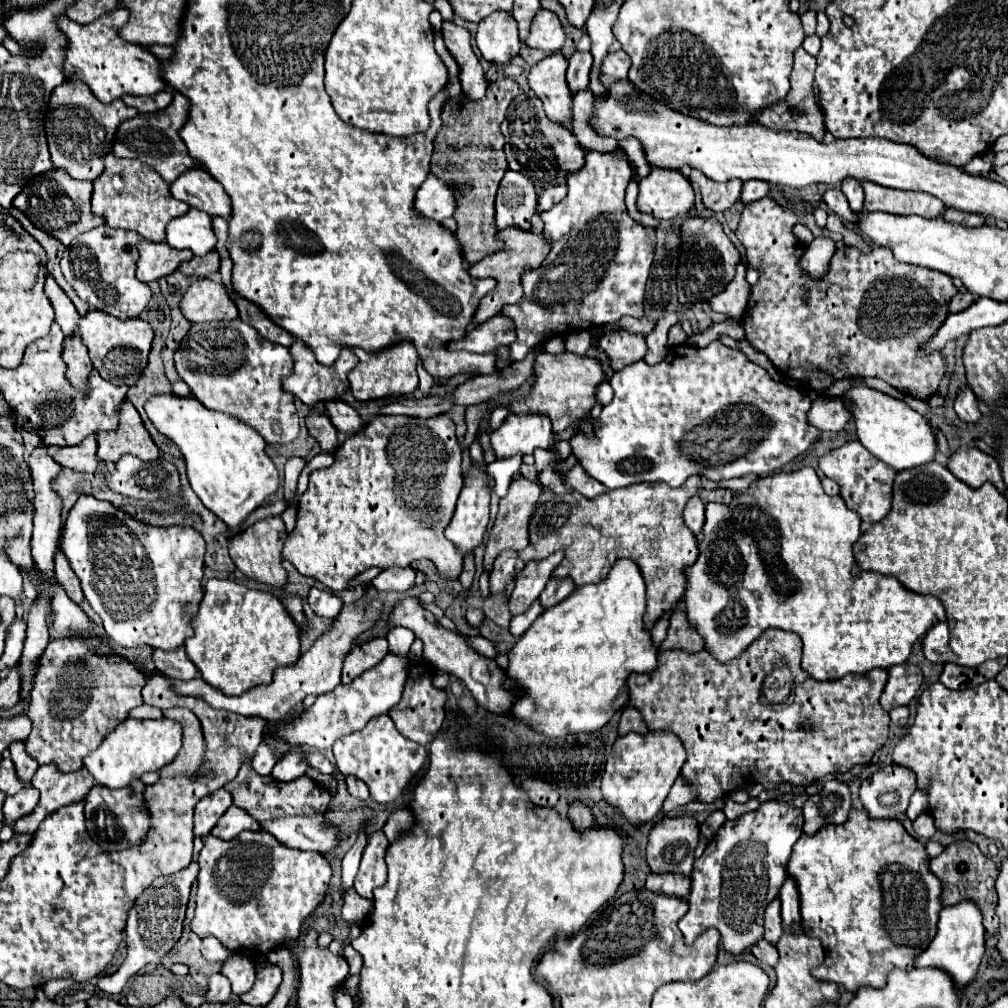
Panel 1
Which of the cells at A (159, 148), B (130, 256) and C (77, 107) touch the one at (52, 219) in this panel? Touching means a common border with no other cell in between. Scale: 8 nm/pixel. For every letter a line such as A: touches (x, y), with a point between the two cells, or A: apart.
A: apart
B: touches (83, 232)
C: touches (71, 176)

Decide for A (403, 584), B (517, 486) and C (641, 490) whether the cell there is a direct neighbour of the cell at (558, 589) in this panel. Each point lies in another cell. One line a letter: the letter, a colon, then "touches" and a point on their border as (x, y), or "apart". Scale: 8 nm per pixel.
A: apart
B: apart
C: touches (564, 579)

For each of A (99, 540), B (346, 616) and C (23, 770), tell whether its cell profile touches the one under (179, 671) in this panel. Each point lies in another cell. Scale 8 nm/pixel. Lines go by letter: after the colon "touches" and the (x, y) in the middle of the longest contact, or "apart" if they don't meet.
A: touches (168, 650)
B: touches (182, 679)
C: apart

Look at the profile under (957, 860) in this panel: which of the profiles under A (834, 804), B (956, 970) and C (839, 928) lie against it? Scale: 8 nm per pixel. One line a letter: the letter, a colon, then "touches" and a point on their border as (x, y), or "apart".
A: apart
B: touches (963, 900)
C: touches (939, 881)

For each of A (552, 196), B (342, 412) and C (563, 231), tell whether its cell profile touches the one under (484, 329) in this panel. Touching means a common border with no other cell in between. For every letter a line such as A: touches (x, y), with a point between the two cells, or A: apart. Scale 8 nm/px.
A: apart
B: apart
C: touches (514, 326)

